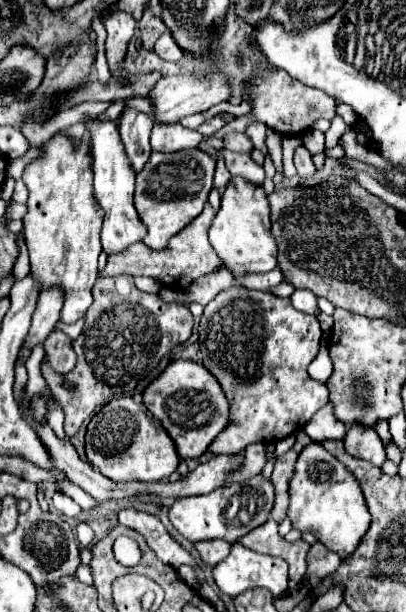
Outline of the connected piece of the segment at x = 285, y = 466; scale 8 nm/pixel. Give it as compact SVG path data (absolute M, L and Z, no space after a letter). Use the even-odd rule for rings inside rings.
M304 430L296 432L296 444L294 444L288 452L284 452L282 456L278 456L276 462L274 462L274 472L272 472L274 494L288 492L288 509L290 505L289 482L290 478L292 478L292 468L294 468L294 462L296 462L296 458L298 458L302 446L308 444L308 442L312 442L312 440L304 434Z

